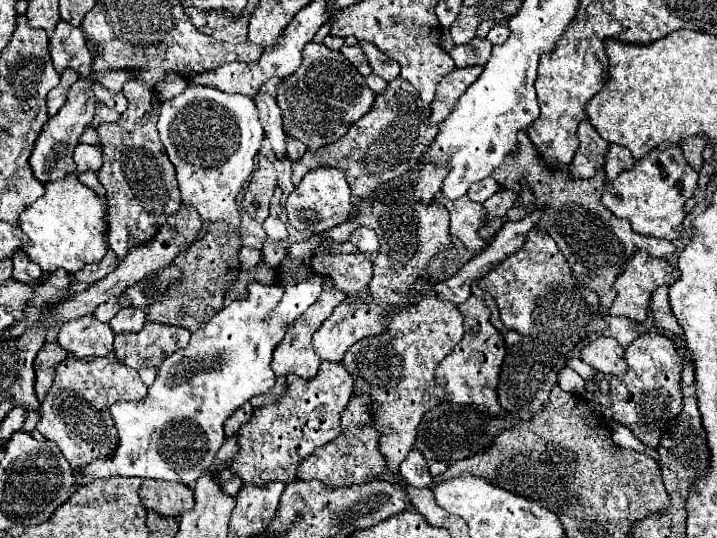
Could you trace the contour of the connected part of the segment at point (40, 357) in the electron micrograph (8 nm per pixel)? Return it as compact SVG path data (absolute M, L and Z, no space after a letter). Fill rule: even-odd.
M45 343L41 347L41 351L37 353L37 357L35 357L35 393L37 393L39 403L43 403L47 391L53 383L55 367L67 357L69 355L65 353L65 349L57 347L55 343Z

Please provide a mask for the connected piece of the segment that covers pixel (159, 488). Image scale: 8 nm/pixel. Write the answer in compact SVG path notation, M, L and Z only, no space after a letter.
M143 481L139 497L145 509L173 519L185 511L191 511L195 505L195 497L189 487L169 481Z

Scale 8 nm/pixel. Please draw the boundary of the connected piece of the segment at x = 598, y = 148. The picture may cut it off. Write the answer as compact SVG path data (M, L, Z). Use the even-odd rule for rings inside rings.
M581 121L579 125L579 149L571 163L571 177L573 179L589 179L595 175L597 167L605 165L605 155L609 151L609 141L601 139L595 127L589 121Z

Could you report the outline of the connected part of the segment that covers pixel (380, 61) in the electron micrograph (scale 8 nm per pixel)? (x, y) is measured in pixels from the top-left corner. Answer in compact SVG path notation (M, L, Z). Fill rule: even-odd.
M365 41L361 43L361 49L363 49L363 53L367 55L373 73L377 73L379 77L383 77L387 83L399 77L399 65L397 65L397 61L385 57L385 53L381 53L375 45L369 45L369 43L365 43Z

